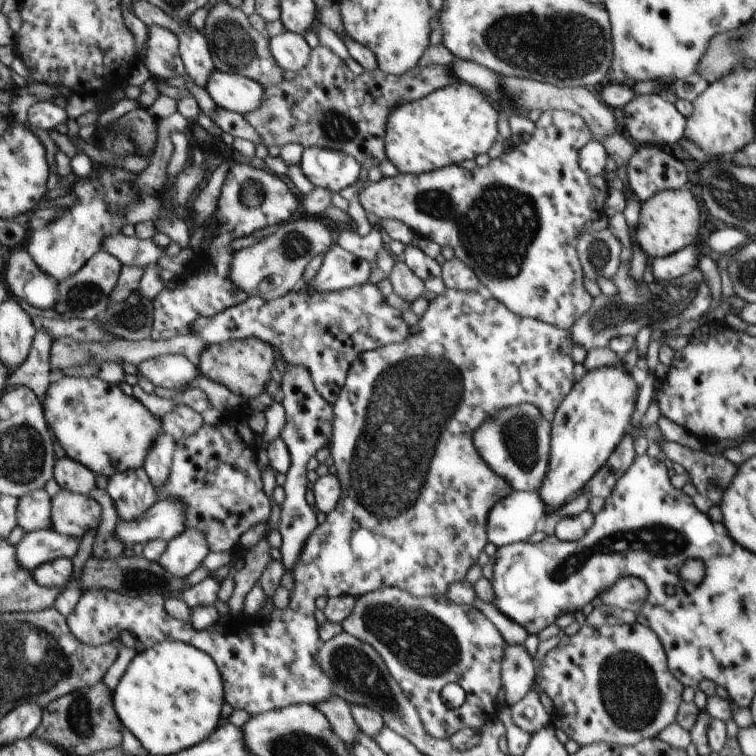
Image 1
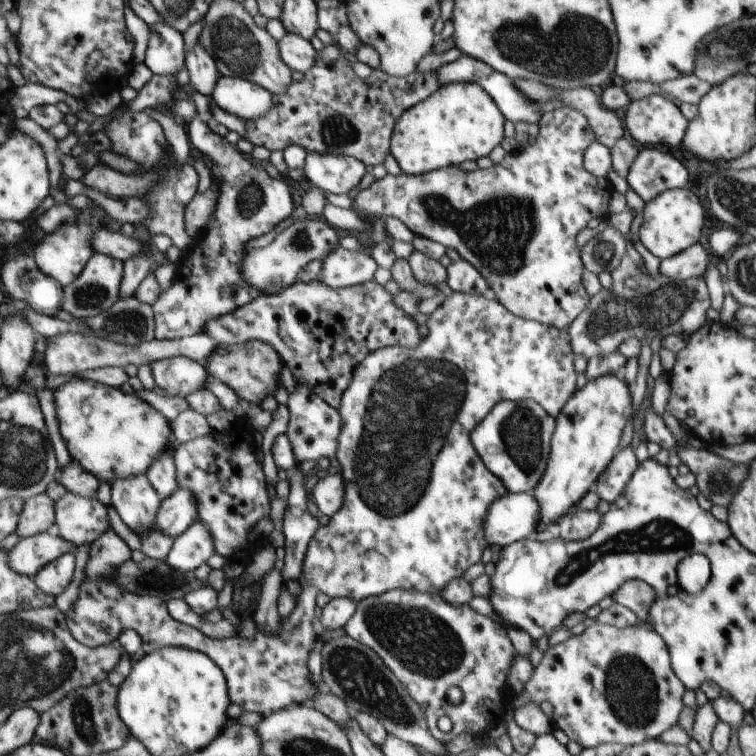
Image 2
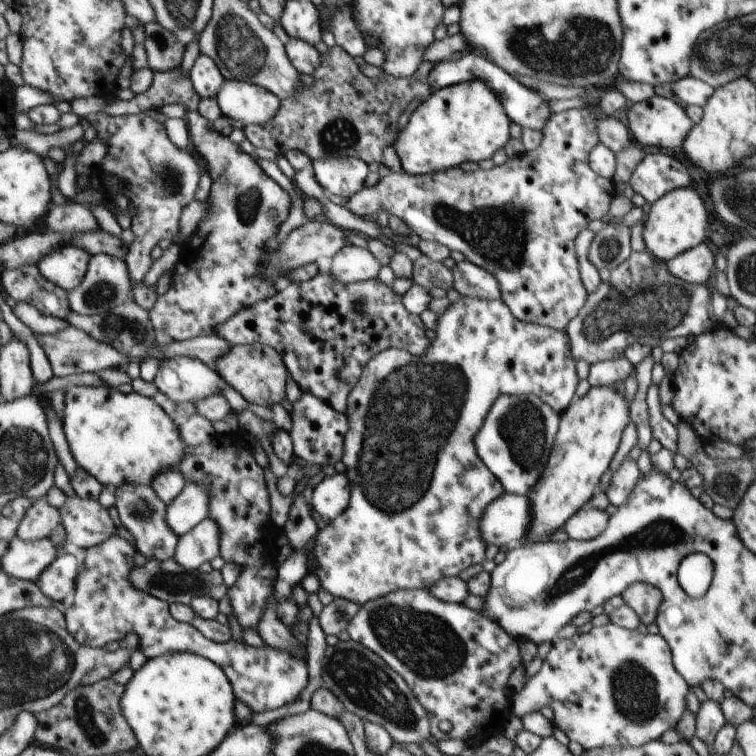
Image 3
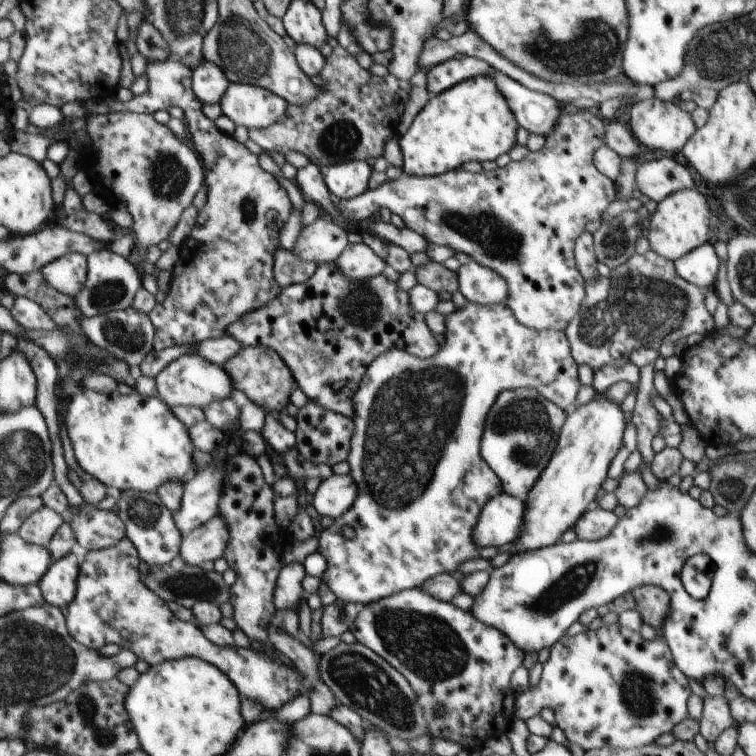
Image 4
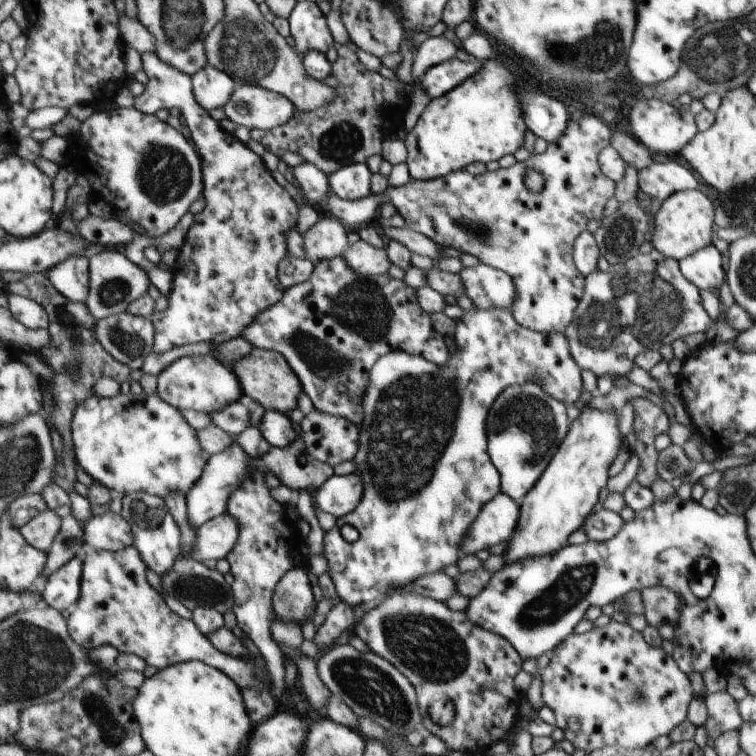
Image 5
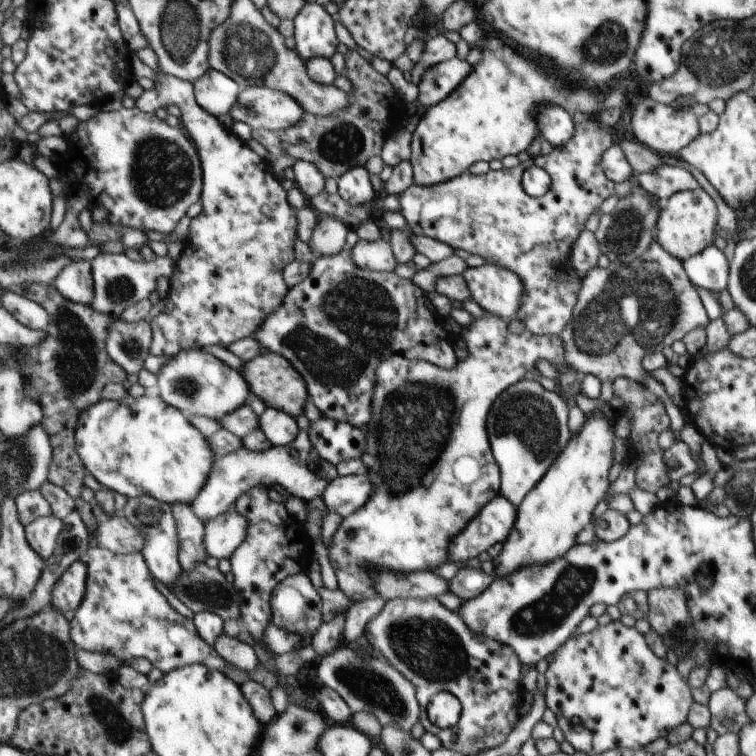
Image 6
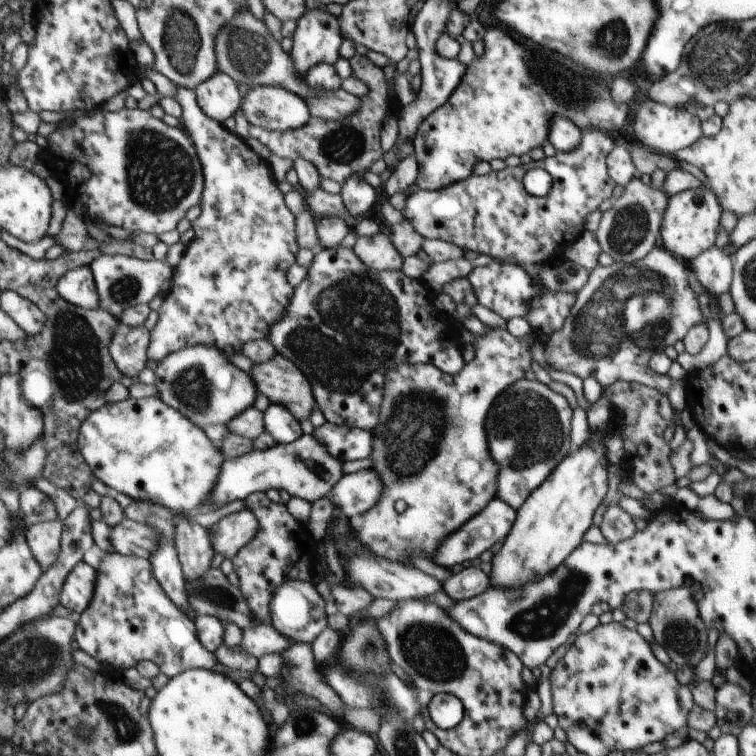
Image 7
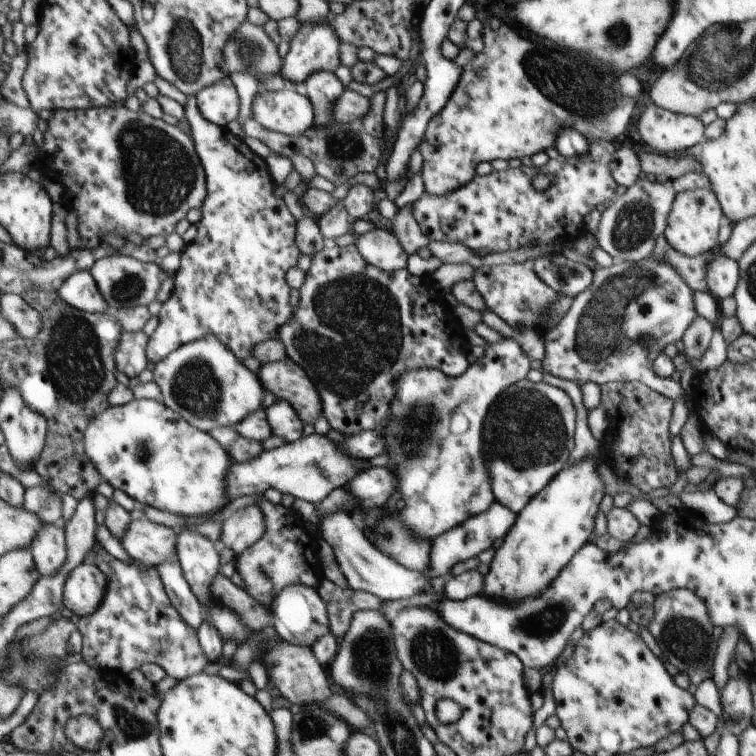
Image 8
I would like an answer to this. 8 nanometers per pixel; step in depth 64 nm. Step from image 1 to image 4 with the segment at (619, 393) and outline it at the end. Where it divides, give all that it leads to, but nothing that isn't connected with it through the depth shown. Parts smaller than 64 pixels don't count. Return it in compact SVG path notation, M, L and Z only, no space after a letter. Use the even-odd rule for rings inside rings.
M596 392L590 402L582 406L575 405L570 409L550 464L526 496L522 532L518 541L509 548L511 553L539 551L540 548L551 547L586 514L584 510L596 498L598 488L606 480L608 466L616 456L618 448L622 446L626 414L622 412L620 405Z

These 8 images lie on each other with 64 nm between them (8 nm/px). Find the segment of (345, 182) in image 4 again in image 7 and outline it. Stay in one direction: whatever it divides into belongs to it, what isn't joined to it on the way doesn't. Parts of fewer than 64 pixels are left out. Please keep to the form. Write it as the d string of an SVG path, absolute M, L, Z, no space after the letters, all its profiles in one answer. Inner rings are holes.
M356 172L346 183L341 184L340 195L343 203L347 205L347 212L352 216L354 221L362 218L362 212L370 210L370 206L376 200L374 187L364 181L361 172Z

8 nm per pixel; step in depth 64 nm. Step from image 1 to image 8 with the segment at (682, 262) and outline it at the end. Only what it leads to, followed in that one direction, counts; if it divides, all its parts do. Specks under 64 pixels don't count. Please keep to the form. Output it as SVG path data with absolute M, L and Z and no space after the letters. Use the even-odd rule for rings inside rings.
M712 256L706 264L707 290L716 300L734 296L740 277L738 262L726 256Z

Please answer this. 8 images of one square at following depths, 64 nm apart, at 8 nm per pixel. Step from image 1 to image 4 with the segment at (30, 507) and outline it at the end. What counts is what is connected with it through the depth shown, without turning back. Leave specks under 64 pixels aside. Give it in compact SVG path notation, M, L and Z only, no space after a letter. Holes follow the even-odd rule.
M44 506L34 516L28 518L28 522L24 524L19 533L24 537L24 540L32 544L48 547L66 521L67 516Z

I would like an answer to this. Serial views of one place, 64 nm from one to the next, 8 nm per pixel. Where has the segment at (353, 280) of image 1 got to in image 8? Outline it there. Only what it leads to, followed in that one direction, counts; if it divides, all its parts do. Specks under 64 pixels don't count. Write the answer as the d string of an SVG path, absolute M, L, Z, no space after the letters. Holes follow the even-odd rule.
M373 227L370 232L357 236L355 244L362 258L383 271L394 272L406 266L408 254L393 231Z

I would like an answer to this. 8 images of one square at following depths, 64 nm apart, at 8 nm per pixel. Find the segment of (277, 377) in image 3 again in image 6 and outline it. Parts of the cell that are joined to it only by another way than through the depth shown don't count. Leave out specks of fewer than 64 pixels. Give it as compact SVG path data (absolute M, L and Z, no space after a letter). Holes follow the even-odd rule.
M267 350L256 360L247 362L241 371L251 385L251 392L260 397L268 407L285 410L296 418L304 415L306 403L311 402L311 390L303 373L292 364L291 360L288 360L288 357Z

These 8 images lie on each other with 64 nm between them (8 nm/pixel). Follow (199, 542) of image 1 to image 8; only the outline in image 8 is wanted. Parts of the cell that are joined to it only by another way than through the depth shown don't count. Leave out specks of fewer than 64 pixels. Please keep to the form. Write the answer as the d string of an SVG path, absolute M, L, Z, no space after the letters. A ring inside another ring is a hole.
M260 504L242 508L225 520L222 544L237 556L256 546L268 534L266 514Z

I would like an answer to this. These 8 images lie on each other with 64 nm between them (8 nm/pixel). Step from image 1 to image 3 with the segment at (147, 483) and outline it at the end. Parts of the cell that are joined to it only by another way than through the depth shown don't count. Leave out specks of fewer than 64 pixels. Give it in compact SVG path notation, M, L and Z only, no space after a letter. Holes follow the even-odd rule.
M127 483L117 490L116 507L121 521L136 540L136 548L148 559L168 561L175 558L181 537L167 522L168 504L156 493L152 485Z

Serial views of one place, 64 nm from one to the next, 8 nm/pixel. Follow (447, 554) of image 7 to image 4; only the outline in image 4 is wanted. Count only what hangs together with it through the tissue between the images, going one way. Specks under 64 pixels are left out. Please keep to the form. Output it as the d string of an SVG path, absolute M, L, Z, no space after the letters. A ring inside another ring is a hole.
M502 491L490 499L472 529L471 539L476 548L512 547L517 541L524 524L526 504Z

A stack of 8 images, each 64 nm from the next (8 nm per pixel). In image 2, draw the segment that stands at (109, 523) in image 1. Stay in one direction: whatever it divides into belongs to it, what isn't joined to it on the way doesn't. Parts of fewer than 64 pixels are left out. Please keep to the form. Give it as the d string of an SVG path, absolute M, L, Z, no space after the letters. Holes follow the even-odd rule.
M454 291L435 308L426 325L428 336L418 347L388 346L372 352L356 366L354 378L336 409L343 424L335 458L340 463L345 500L330 523L322 526L312 540L303 576L298 580L302 591L297 597L296 609L292 615L283 618L280 633L269 635L256 626L253 640L239 635L214 639L172 617L164 598L124 591L115 582L115 572L131 560L132 548L111 527L92 545L80 598L67 614L74 637L88 647L100 647L112 645L122 632L134 629L143 640L146 654L180 646L207 653L227 674L232 703L246 711L268 716L292 704L312 703L320 692L327 689L324 683L314 682L314 674L310 670L310 658L319 642L316 600L320 594L350 598L356 602L398 588L440 594L453 579L462 577L470 566L481 562L482 550L488 546L484 540L486 512L509 491L486 468L473 448L470 434L490 410L504 400L536 401L549 416L559 416L576 390L577 371L574 370L575 360L572 360L571 336L567 329L515 316L497 299L488 300L482 295L459 291Z

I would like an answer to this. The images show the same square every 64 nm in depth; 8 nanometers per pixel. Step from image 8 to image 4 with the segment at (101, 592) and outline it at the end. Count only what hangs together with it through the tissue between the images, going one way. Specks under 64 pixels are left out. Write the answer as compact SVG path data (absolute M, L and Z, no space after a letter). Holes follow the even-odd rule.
M74 553L53 564L40 582L47 602L66 610L79 595L82 572L83 564L78 562L78 556Z

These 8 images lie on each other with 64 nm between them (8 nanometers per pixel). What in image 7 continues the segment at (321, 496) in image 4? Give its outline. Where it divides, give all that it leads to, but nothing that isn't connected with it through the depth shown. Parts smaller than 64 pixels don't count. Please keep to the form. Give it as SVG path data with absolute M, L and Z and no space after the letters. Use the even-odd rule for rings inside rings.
M369 468L345 474L344 478L332 488L330 498L333 506L350 519L372 508L378 502L380 492L382 492L382 482L376 476L374 468Z

